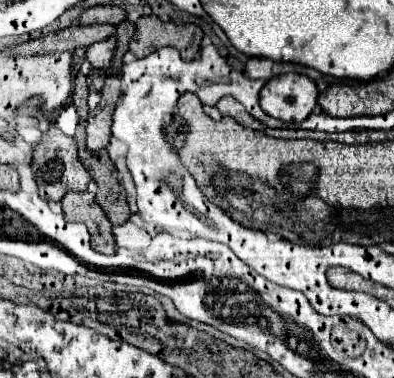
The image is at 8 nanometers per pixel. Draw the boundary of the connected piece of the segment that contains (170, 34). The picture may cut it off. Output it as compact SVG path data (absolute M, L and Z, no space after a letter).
M141 16L137 20L137 30L133 40L129 42L129 50L137 58L145 58L147 54L155 52L163 46L173 46L181 52L181 58L191 60L199 52L199 42L203 32L195 24L177 26L173 22L161 22L157 16Z

